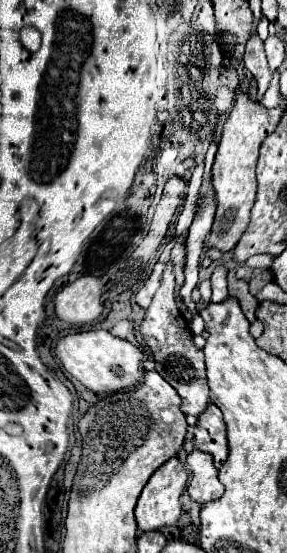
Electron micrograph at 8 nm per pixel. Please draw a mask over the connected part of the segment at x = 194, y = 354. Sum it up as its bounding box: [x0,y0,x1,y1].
[141,263,209,415]

